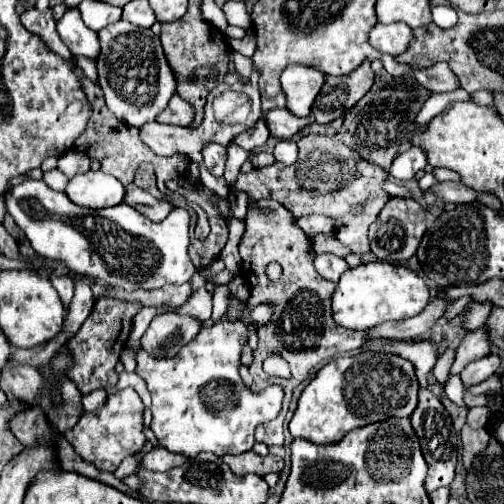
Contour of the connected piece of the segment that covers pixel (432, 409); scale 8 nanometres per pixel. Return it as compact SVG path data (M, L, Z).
M429 389L419 391L419 405L411 415L411 423L413 423L413 429L417 431L425 461L429 465L429 475L425 479L425 489L433 491L437 487L451 485L453 475L455 475L455 465L457 465L457 435L455 435L449 413L445 411L441 401Z

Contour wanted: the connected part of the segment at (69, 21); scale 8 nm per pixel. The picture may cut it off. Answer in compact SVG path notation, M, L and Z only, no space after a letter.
M67 9L61 21L57 21L57 31L63 39L63 43L69 47L71 55L87 57L91 61L97 61L99 57L99 39L97 33L91 31L83 19L79 9Z

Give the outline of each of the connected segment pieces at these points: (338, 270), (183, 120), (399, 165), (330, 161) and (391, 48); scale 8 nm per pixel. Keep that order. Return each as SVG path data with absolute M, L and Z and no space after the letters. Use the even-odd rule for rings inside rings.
M331 253L317 255L315 257L315 267L317 267L317 273L323 275L325 279L329 279L329 281L339 281L341 273L345 273L349 269L345 259L341 259L337 255L331 255Z
M173 95L173 99L165 107L165 111L161 111L161 115L157 115L157 123L189 127L191 121L193 121L193 107L189 107L189 103L185 103L179 95Z
M411 147L409 151L401 153L393 163L391 163L391 177L399 179L399 181L411 181L415 179L417 171L421 171L421 167L427 165L427 159L425 159L425 153L417 147Z
M303 135L297 139L299 159L293 165L273 163L271 167L253 169L241 173L241 189L255 199L273 199L283 203L293 215L303 217L319 213L335 219L335 233L341 231L341 241L357 255L369 251L369 225L377 219L383 205L391 199L383 191L387 171L373 165L347 145L329 139L327 135ZM353 205L361 205L361 211L353 213Z
M377 23L369 31L369 45L387 55L399 55L401 51L405 51L409 39L411 39L411 29L405 27L405 23L391 23L391 25Z

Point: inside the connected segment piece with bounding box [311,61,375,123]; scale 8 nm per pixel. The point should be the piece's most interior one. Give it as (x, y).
(338, 94)

